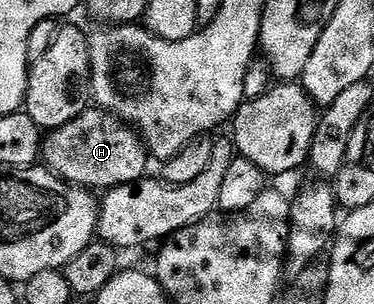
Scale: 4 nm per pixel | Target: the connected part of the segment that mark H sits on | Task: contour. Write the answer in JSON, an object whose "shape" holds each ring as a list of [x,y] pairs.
{"shape":[[[88,107],[65,127],[52,129],[43,142],[41,161],[62,181],[88,191],[106,191],[144,180],[147,146],[130,125],[98,107]]]}

